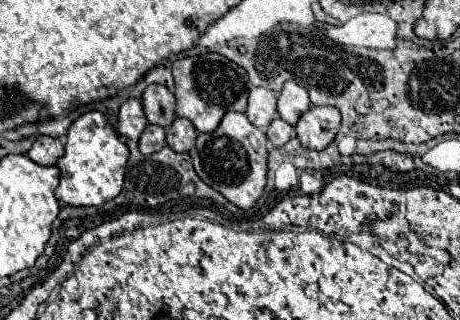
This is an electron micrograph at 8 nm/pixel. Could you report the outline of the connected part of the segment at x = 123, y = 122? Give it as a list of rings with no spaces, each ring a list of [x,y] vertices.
[[[126,99],[120,105],[120,113],[118,113],[118,127],[116,127],[118,133],[132,141],[138,141],[138,137],[142,135],[146,125],[148,125],[148,121],[144,119],[140,99]]]

